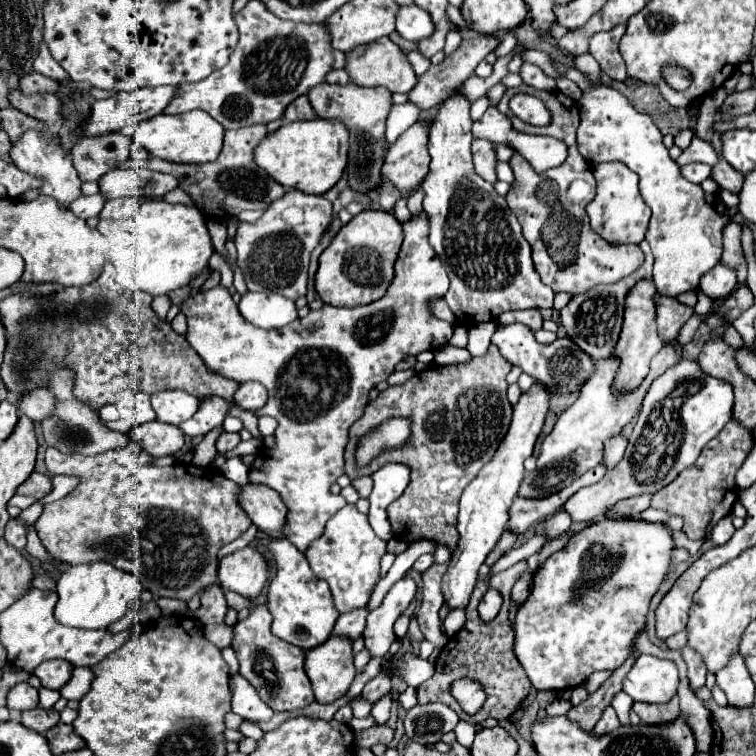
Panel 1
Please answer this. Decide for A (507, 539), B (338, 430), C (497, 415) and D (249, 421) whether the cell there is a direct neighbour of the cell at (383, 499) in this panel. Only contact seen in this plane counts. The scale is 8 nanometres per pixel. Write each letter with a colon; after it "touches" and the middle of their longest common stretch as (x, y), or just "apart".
A: apart
B: apart
C: touches (401, 492)
D: apart

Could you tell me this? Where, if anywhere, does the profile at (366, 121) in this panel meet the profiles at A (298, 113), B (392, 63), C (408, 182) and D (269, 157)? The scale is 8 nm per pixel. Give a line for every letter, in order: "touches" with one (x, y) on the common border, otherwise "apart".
A: touches (312, 106)
B: touches (371, 86)
C: touches (384, 160)
D: touches (348, 138)

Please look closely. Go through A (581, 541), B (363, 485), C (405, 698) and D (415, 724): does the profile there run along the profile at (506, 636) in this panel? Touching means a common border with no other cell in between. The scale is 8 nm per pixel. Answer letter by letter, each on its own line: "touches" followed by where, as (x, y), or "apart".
A: touches (519, 661)
B: apart
C: touches (416, 696)
D: touches (444, 704)

